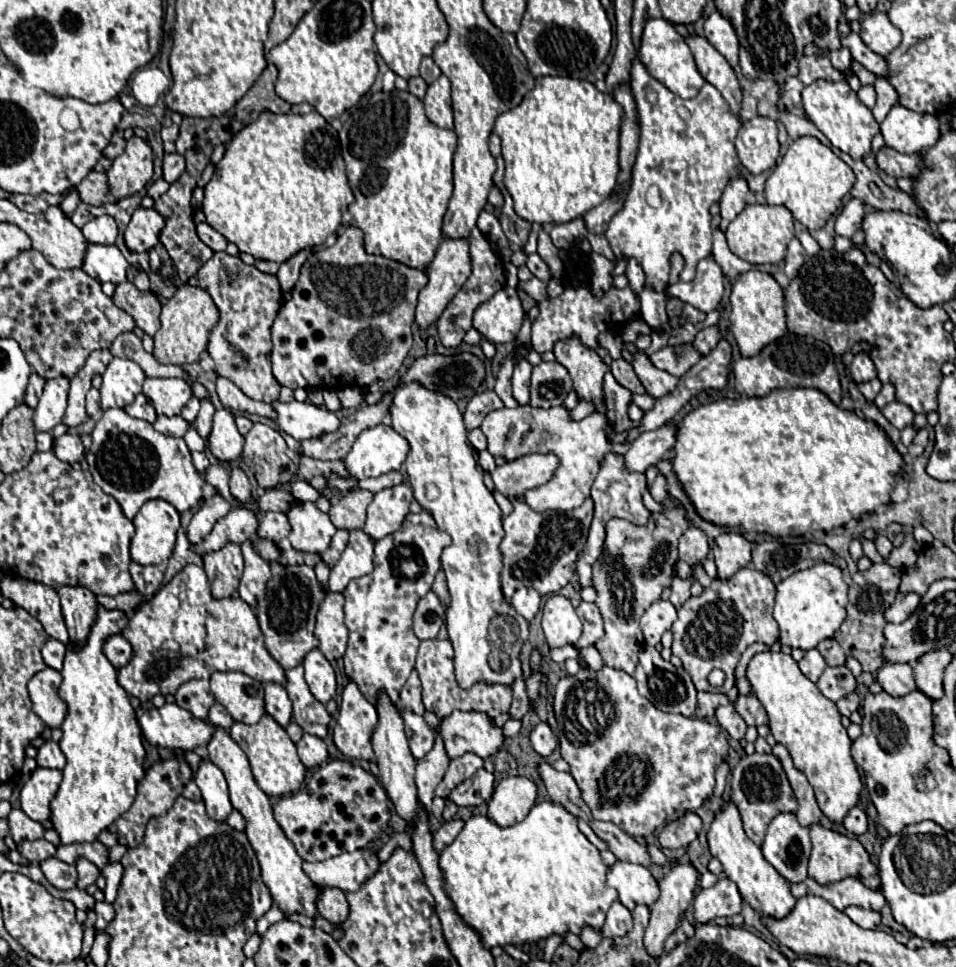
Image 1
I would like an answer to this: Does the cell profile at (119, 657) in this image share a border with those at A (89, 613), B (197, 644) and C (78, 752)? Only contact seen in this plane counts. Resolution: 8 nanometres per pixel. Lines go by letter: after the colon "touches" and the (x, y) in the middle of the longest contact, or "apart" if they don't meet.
A: apart
B: touches (131, 649)
C: touches (103, 650)

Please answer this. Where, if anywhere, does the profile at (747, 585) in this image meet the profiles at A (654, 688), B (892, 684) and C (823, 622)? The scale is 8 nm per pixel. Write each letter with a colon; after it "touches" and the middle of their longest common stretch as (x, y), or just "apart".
A: touches (690, 676)
B: apart
C: touches (772, 613)

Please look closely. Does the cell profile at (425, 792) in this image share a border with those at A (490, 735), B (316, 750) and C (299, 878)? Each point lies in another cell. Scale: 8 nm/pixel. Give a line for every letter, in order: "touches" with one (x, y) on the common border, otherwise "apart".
A: touches (444, 746)
B: apart
C: apart

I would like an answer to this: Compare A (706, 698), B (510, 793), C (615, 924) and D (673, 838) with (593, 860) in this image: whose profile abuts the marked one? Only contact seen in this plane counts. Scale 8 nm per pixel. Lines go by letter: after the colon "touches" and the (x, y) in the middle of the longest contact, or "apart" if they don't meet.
A: apart
B: touches (514, 823)
C: touches (606, 913)
D: apart

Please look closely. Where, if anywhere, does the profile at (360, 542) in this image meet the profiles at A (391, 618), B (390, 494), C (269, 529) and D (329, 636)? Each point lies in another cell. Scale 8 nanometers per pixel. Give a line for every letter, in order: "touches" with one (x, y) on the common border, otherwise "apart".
A: touches (365, 574)
B: touches (367, 535)
C: apart
D: touches (335, 591)

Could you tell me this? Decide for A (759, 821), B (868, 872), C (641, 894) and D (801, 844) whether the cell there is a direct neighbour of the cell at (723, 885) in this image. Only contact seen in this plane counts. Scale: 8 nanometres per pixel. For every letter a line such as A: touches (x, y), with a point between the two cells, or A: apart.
A: apart
B: apart
C: apart
D: apart

